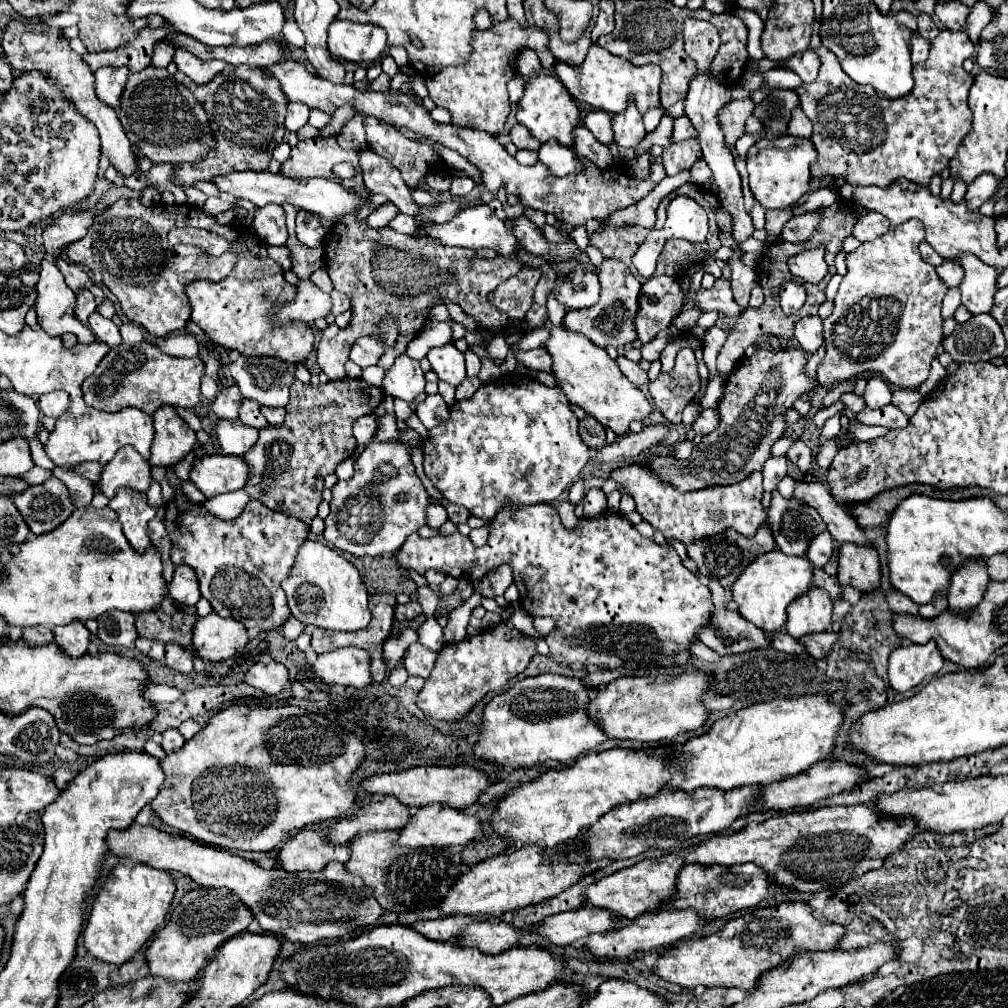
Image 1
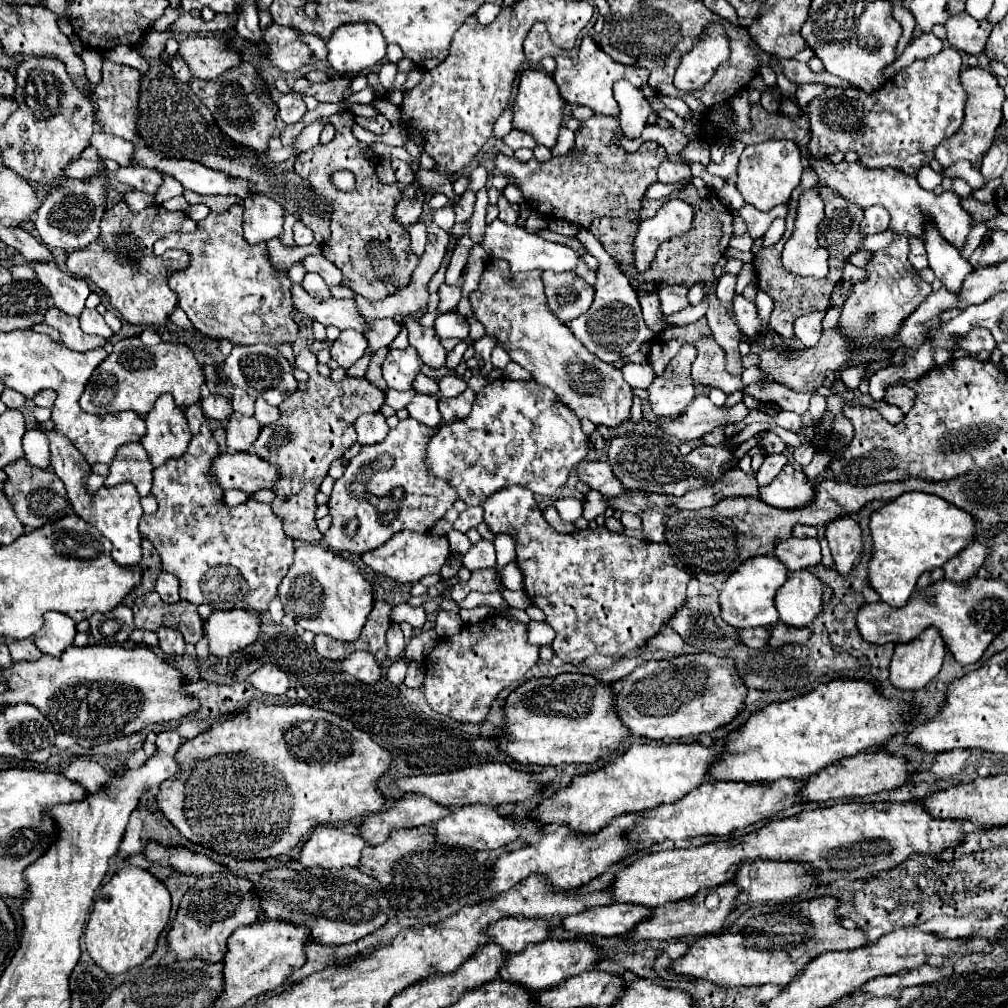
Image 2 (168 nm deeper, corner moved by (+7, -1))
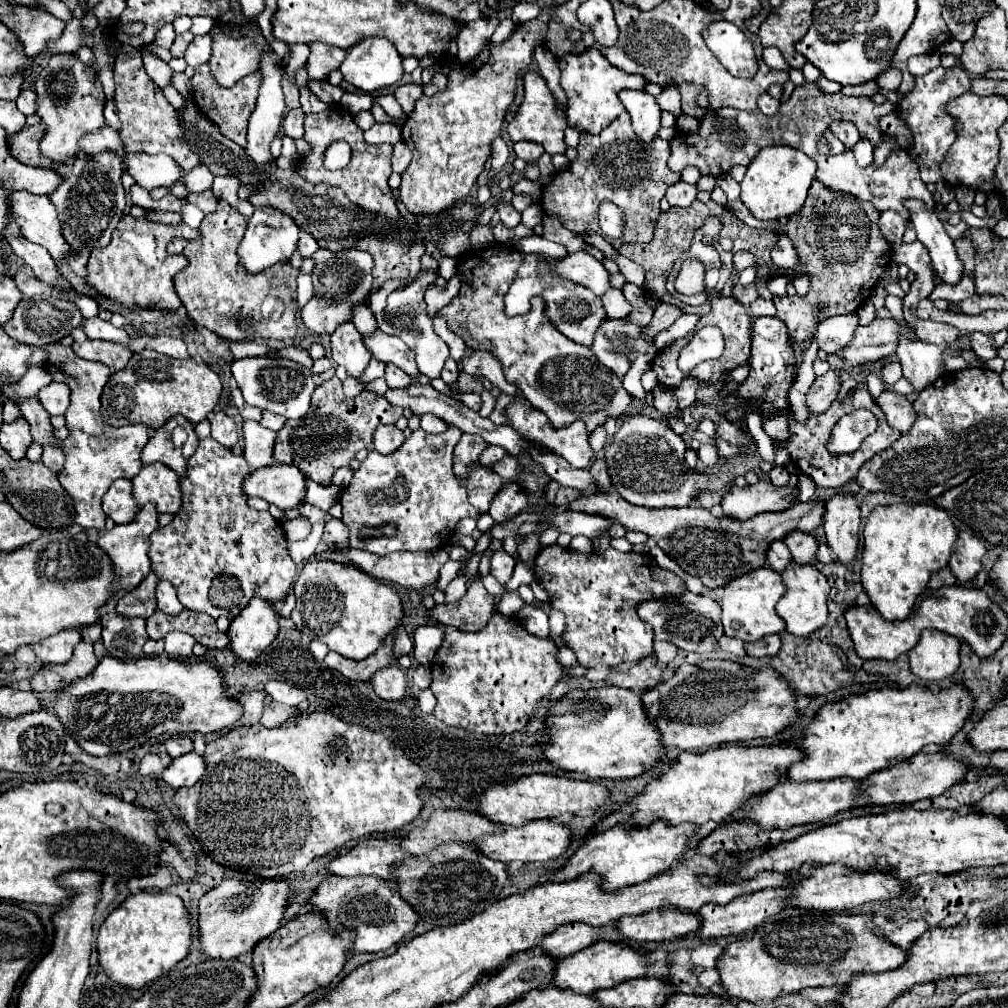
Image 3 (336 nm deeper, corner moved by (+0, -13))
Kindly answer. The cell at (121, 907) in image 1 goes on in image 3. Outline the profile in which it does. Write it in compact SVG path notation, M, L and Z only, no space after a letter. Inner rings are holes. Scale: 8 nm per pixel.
M137 893L129 895L121 907L117 907L101 925L99 935L97 935L97 951L99 951L99 965L103 971L119 985L129 987L129 989L141 989L147 983L155 981L161 973L169 971L175 967L179 961L183 961L191 953L191 943L193 943L193 931L189 923L191 915L185 909L183 901L177 895L171 893Z

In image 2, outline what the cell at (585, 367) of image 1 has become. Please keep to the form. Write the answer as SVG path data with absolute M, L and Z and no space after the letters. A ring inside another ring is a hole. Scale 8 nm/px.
M492 259L484 269L480 287L474 293L470 293L474 317L486 327L486 335L494 335L498 339L498 345L510 353L512 361L528 369L540 385L550 387L556 393L556 397L560 397L560 401L564 401L564 405L568 405L580 419L586 417L594 425L618 427L620 423L630 419L632 387L622 379L622 373L618 369L614 369L604 361L596 361L596 357L592 357L592 353L588 353L588 349L584 349L584 345L580 345L580 341L572 337L572 331L564 323L556 321L556 317L552 315L552 311L544 301L540 275L542 271L538 269L528 273L510 273L506 261Z

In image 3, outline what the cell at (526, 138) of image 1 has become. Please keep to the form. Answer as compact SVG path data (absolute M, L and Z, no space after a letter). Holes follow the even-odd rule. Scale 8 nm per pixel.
M519 141L513 145L513 149L515 149L515 155L527 163L537 161L545 153L545 149L539 143L531 143L531 141Z

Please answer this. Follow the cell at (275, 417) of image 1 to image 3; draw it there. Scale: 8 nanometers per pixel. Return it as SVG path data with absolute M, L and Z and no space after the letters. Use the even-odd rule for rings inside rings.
M263 411L263 419L261 419L261 425L263 427L269 427L269 429L273 429L273 431L279 431L283 425L285 425L285 417L281 417L281 415L275 415L275 413L271 413L271 411Z

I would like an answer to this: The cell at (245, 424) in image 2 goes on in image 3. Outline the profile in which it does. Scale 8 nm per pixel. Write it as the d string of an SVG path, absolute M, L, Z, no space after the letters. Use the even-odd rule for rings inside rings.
M245 421L243 423L243 437L245 437L245 451L243 457L251 465L251 469L263 469L277 465L273 459L273 447L275 447L275 431L263 427L257 421Z

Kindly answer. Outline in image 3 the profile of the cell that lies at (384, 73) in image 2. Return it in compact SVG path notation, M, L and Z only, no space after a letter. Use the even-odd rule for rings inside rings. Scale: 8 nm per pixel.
M399 85L395 89L395 97L397 97L397 101L401 103L401 107L403 107L403 111L407 115L413 111L413 105L421 95L423 95L423 87L421 85Z

